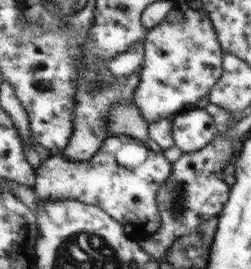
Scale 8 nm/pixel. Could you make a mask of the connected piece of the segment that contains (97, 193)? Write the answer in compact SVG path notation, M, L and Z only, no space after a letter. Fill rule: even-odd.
M112 136L90 160L74 161L66 153L51 156L38 168L39 179L34 188L40 198L69 199L103 207L127 229L132 238L144 240L159 231L163 216L159 206L160 190L174 175L175 163L156 153L146 142L132 136Z

